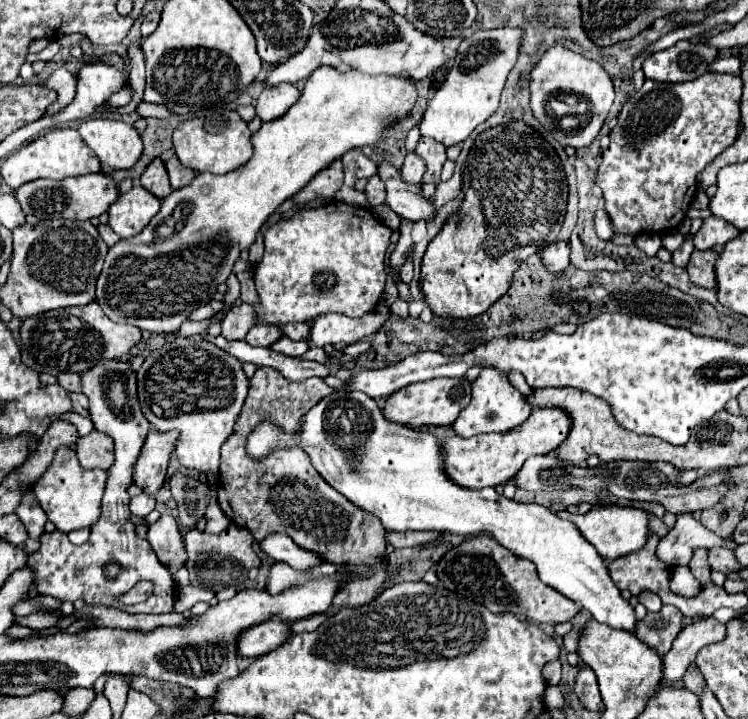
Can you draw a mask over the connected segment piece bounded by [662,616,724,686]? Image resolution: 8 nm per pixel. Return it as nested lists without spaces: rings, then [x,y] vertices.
[[[714,616],[684,626],[684,630],[676,636],[672,644],[672,650],[662,658],[664,684],[666,686],[676,684],[682,678],[682,674],[688,670],[688,666],[696,660],[700,648],[704,648],[710,642],[720,642],[722,638],[724,638],[724,624],[718,622]]]

